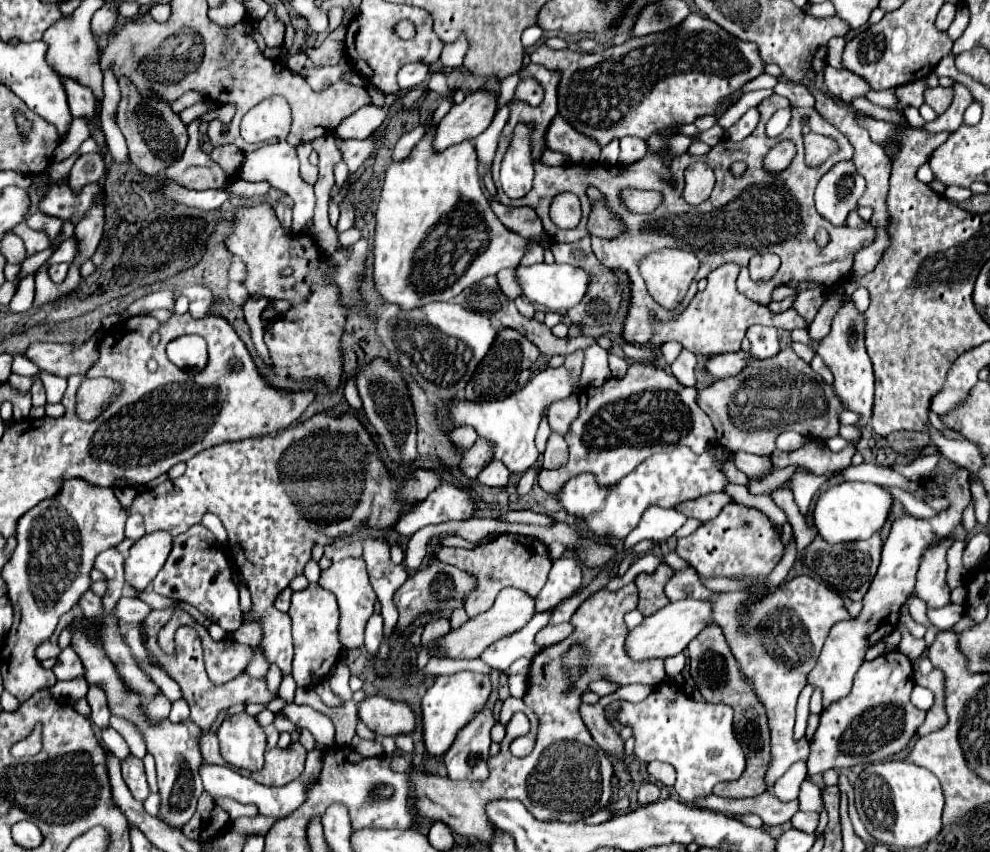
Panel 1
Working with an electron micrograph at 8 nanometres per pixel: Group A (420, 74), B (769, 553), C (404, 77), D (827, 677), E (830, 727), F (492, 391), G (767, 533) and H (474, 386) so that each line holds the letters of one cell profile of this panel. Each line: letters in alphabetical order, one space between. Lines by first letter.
A C
B G
D
E
F H

